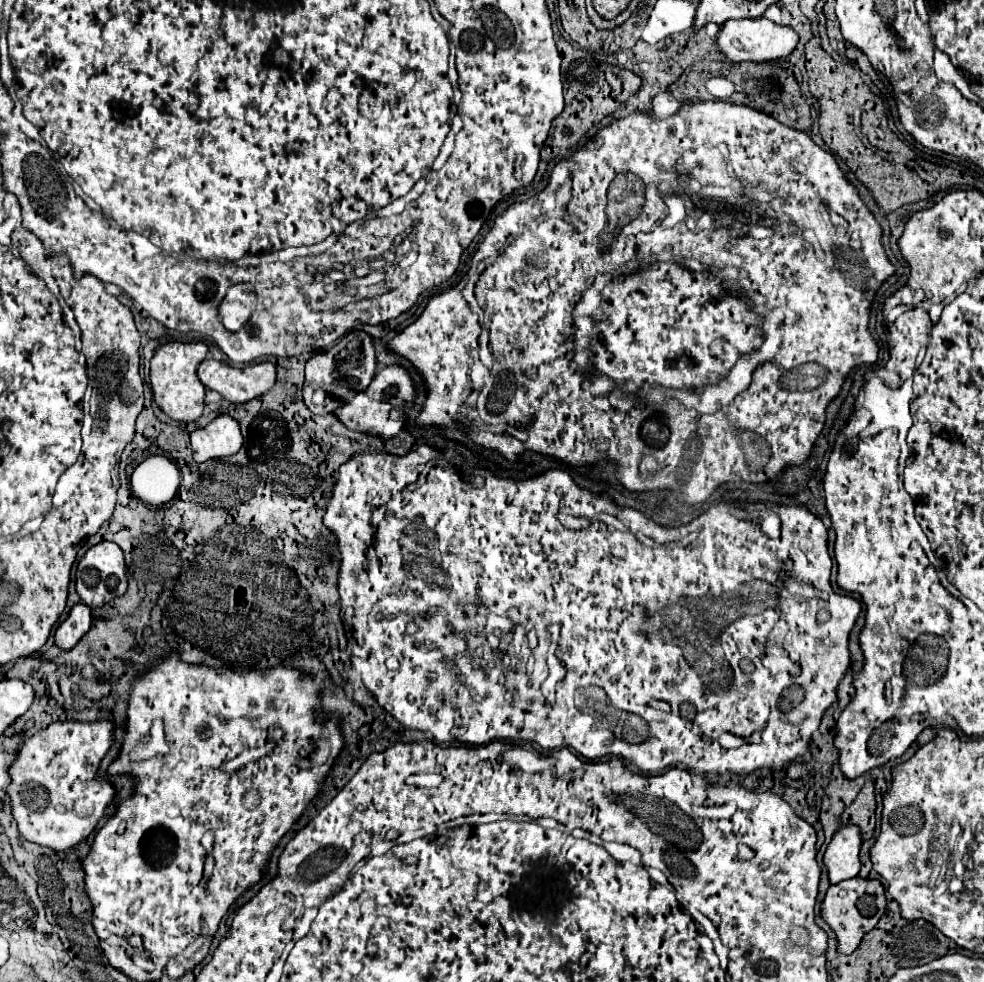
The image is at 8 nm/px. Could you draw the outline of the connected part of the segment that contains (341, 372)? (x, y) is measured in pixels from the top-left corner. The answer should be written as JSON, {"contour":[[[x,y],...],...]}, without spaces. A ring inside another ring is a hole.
{"contour":[[[351,330],[345,334],[333,348],[313,354],[305,364],[305,384],[303,384],[303,402],[313,414],[329,414],[343,406],[351,396],[365,390],[377,372],[375,348],[371,336],[365,332]]]}

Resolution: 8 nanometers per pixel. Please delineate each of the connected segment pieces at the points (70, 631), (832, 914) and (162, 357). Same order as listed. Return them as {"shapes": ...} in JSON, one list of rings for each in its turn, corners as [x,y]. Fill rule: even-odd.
{"shapes":[[[[75,604],[67,620],[55,630],[55,646],[61,650],[71,650],[91,628],[91,608],[85,604]]],[[[851,878],[841,884],[829,886],[825,900],[821,904],[821,918],[831,926],[831,930],[837,936],[837,952],[839,954],[851,954],[863,940],[863,936],[873,930],[879,922],[879,918],[885,914],[885,890],[875,880],[863,880],[863,878]]],[[[169,342],[161,346],[151,358],[151,386],[155,404],[177,422],[195,422],[203,412],[205,386],[197,378],[197,366],[205,360],[207,346],[203,342]]]]}

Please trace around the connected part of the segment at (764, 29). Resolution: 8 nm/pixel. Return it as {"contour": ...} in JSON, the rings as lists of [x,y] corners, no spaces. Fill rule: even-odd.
{"contour":[[[755,18],[755,20],[727,20],[721,26],[721,32],[717,36],[719,50],[731,60],[731,62],[771,62],[779,58],[787,58],[799,42],[799,36],[789,26],[779,26],[767,18]]]}

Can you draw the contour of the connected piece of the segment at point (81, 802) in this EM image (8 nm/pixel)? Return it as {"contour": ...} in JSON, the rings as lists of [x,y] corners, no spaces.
{"contour":[[[109,720],[91,724],[53,722],[25,740],[9,766],[11,784],[7,786],[11,814],[25,840],[57,852],[65,852],[87,840],[115,796],[110,780],[98,774],[99,762],[111,744],[113,722]]]}

